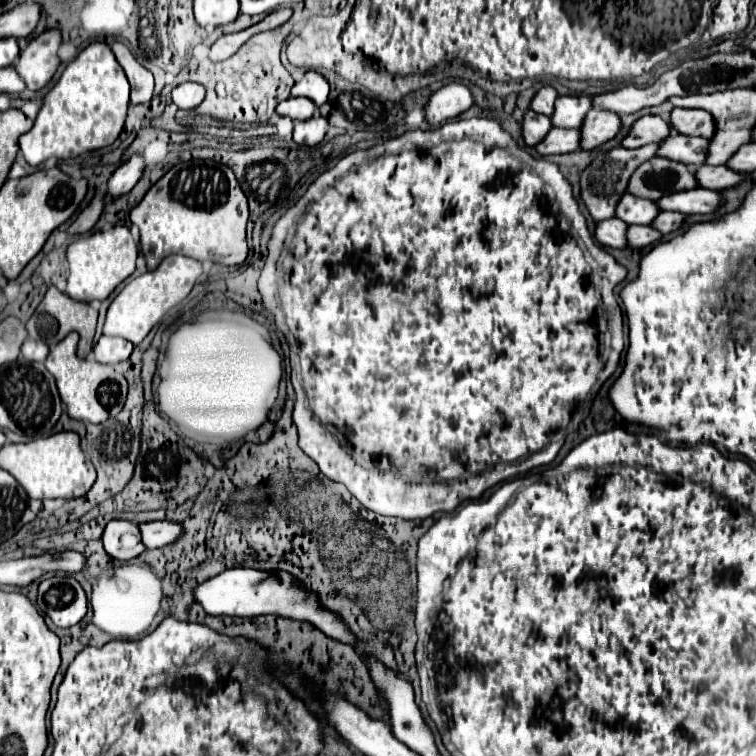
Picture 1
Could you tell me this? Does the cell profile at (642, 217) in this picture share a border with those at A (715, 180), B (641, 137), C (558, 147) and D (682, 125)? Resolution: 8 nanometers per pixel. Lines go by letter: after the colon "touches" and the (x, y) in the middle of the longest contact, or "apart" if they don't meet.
A: apart
B: apart
C: apart
D: apart

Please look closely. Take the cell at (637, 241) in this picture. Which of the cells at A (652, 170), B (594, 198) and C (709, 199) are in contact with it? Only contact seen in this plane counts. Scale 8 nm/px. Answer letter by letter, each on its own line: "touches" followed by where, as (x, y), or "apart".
A: apart
B: apart
C: apart

